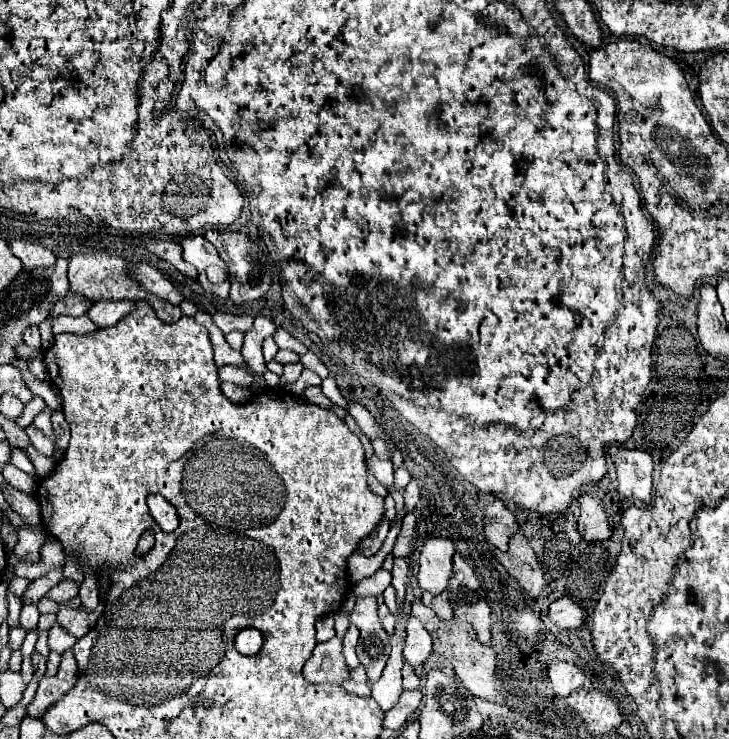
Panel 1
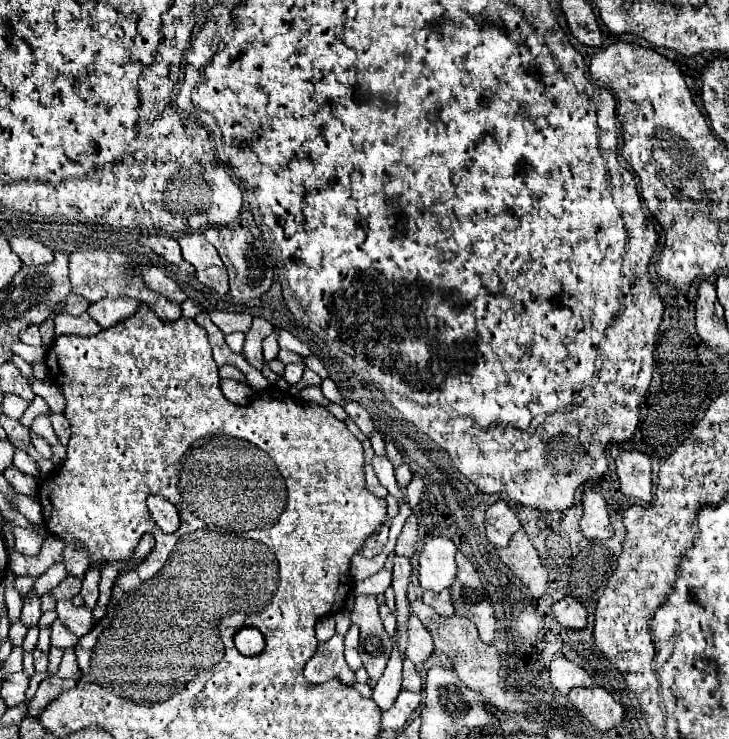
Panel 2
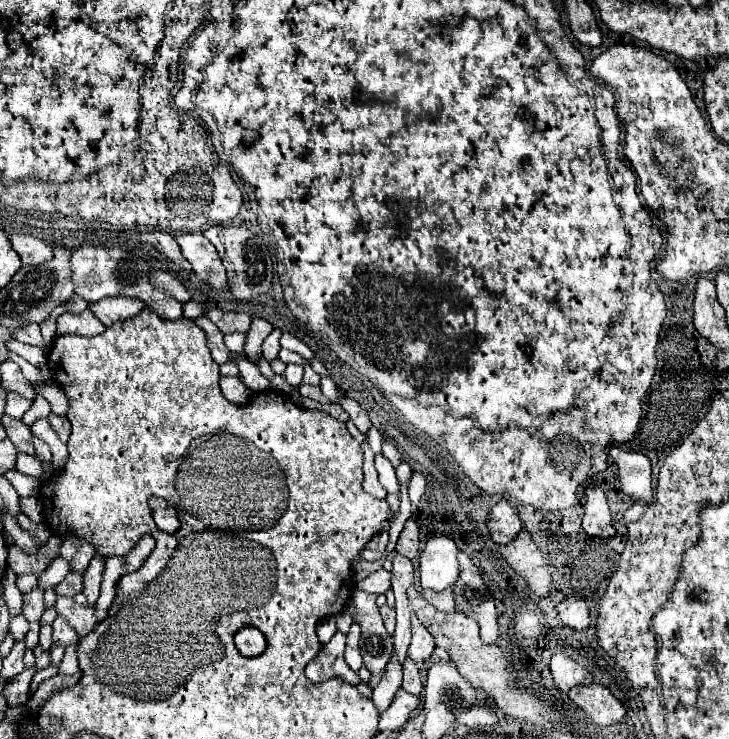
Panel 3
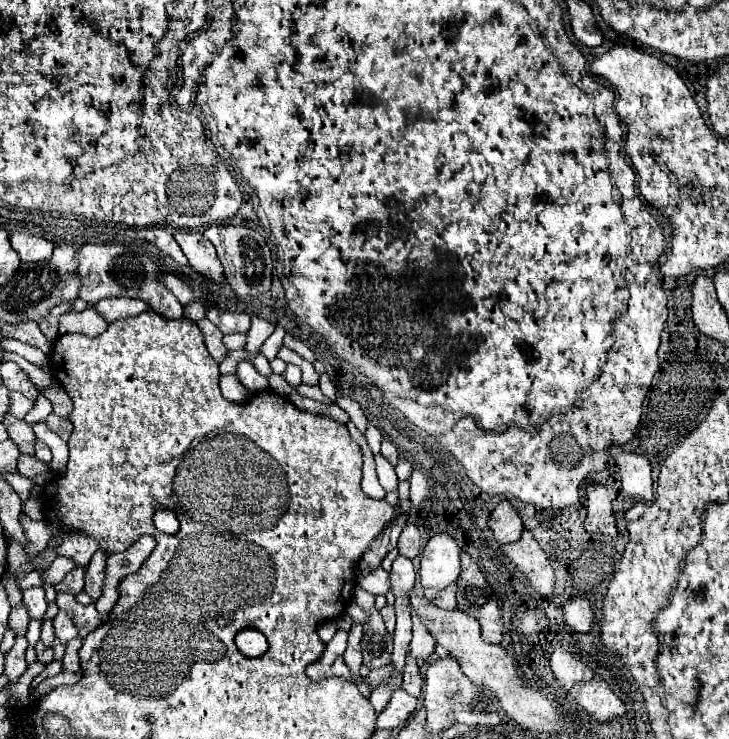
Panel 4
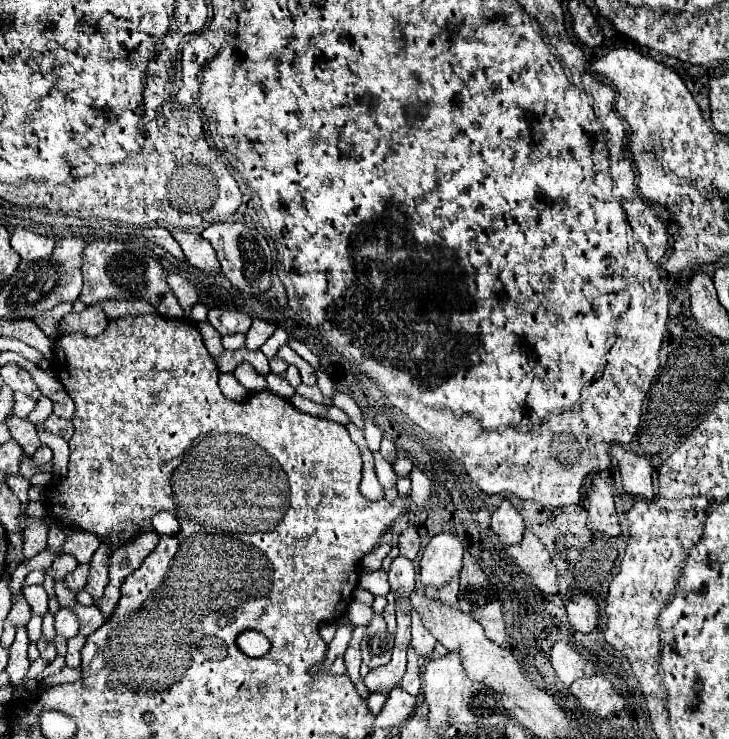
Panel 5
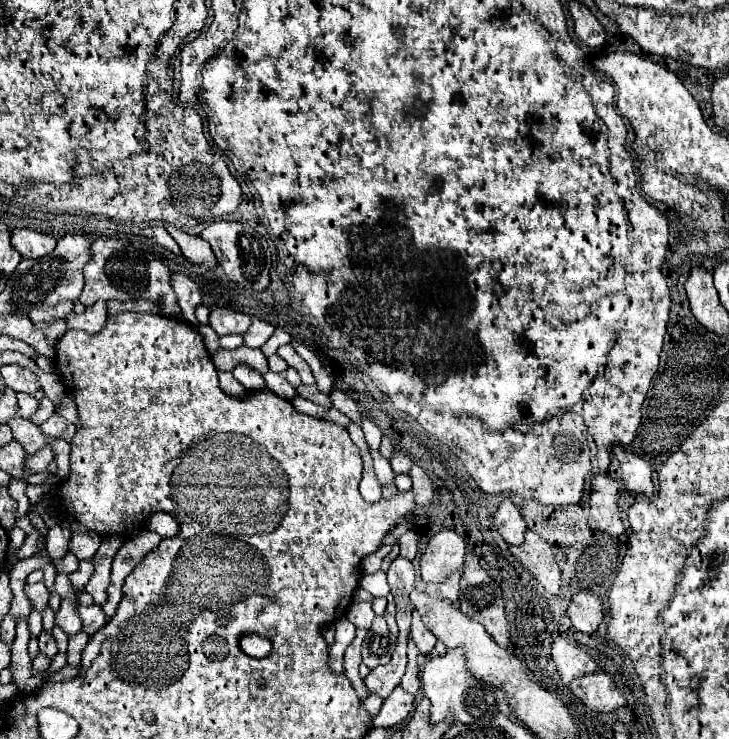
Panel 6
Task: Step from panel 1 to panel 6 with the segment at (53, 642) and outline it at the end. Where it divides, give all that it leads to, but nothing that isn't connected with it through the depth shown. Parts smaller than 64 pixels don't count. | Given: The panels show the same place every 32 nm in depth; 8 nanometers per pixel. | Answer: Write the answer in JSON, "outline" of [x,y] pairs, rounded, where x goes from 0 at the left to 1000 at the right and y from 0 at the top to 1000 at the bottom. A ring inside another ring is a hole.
{"outline":[[[104,806],[102,809],[93,809],[85,815],[82,825],[77,828],[77,844],[82,847],[82,853],[91,858],[91,861],[102,861],[110,855],[110,836],[107,836],[107,812]]]}

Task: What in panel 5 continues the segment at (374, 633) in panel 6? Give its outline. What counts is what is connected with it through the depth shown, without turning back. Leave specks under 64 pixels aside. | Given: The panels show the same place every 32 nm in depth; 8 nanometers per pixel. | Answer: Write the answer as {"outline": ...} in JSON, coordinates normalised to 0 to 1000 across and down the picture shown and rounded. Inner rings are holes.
{"outline":[[[513,828],[510,842],[502,847],[499,871],[497,871],[497,893],[510,907],[535,896],[540,874],[540,861],[532,855],[529,842],[521,831]]]}

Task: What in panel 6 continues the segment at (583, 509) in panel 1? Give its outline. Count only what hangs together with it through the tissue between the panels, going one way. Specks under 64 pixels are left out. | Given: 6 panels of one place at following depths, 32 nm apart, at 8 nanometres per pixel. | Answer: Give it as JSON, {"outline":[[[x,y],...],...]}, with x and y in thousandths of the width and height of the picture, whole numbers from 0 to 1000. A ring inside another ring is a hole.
{"outline":[[[818,644],[809,660],[807,712],[812,717],[826,717],[840,725],[850,725],[856,720],[845,674],[848,674],[848,655],[834,644]]]}

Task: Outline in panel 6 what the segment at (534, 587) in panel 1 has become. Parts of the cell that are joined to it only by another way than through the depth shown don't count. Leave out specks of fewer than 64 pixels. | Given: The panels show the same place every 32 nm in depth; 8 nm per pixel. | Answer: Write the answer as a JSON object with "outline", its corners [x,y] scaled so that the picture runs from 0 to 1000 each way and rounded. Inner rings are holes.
{"outline":[[[722,717],[719,733],[713,739],[702,739],[700,747],[752,801],[768,798],[768,769],[757,766],[757,742],[738,723]]]}

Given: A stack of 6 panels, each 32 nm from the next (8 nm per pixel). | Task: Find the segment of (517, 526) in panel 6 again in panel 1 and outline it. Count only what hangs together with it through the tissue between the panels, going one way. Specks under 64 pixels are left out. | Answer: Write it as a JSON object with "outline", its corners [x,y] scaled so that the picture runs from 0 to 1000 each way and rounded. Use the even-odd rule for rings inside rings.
{"outline":[[[678,677],[664,687],[664,728],[678,739],[678,744],[694,747],[700,725],[708,720],[711,709],[705,696],[691,685],[689,677]]]}

